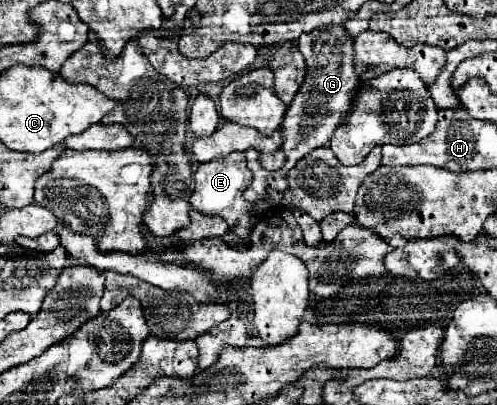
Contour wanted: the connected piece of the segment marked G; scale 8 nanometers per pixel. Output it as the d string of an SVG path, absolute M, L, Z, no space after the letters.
M342 25L320 27L318 31L300 35L298 47L302 51L302 57L306 59L306 79L298 89L298 95L294 95L280 129L282 151L286 153L286 163L280 173L288 173L290 167L312 149L328 145L338 119L342 119L342 115L350 111L360 87L360 79L352 67L352 37Z

